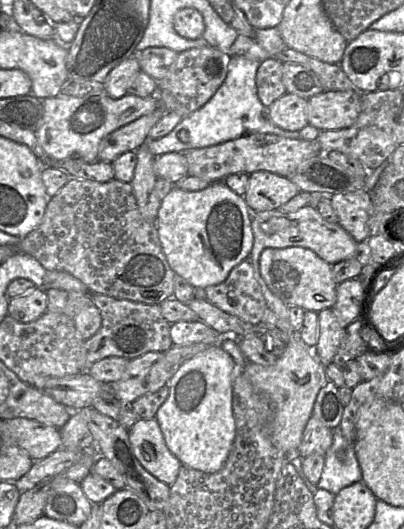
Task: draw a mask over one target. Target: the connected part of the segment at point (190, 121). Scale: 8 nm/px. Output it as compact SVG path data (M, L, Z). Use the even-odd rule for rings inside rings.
M232 56L226 78L216 93L204 106L183 117L170 133L158 139L146 141L149 151L154 156L170 152L186 152L191 149L214 146L253 133L267 133L299 139L299 131L287 131L276 126L270 120L267 108L259 100L256 73L261 63L245 56ZM181 130L189 132L189 142L184 143L179 140L178 133Z

